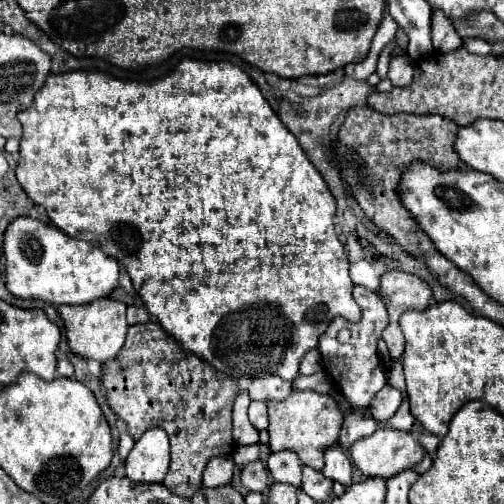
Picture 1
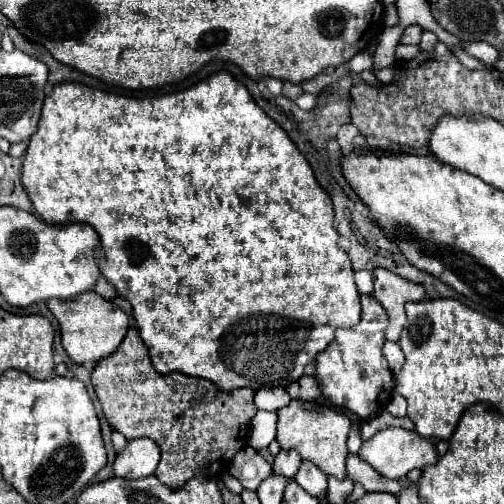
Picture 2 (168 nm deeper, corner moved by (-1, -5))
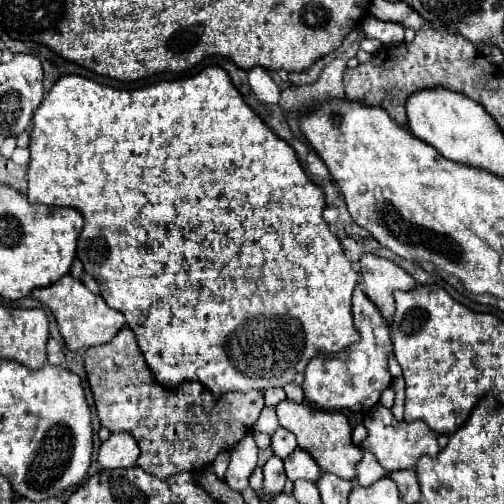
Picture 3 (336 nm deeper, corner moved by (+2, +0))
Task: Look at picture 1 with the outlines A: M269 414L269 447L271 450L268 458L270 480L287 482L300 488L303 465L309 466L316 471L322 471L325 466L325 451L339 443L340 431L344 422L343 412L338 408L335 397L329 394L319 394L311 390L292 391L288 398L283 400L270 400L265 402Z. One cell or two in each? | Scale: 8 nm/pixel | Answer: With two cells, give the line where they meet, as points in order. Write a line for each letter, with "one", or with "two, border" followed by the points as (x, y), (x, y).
A: two, border (271, 452), (281, 449), (291, 450), (303, 464)

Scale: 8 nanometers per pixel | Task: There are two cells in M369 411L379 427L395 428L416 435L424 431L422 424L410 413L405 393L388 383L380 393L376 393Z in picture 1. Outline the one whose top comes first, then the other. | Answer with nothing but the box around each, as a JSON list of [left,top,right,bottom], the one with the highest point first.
[[369,383,406,423],[379,399,424,435]]

